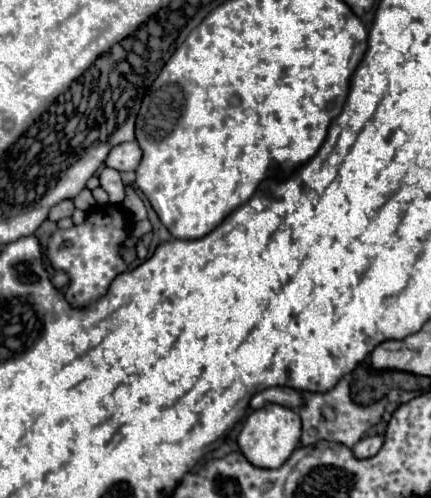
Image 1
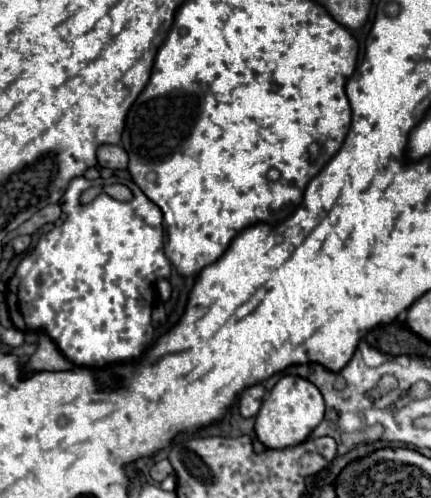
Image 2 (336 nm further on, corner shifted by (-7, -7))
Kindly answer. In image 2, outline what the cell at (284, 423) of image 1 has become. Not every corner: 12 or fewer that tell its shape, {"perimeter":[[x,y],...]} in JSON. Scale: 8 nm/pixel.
{"perimeter":[[284,375],[256,415],[270,449],[300,445],[324,419],[320,389]]}

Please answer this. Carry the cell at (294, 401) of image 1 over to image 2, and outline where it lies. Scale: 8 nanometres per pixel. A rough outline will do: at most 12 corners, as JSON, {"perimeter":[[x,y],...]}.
{"perimeter":[[252,385],[240,393],[238,411],[254,417],[260,409],[264,387]]}

